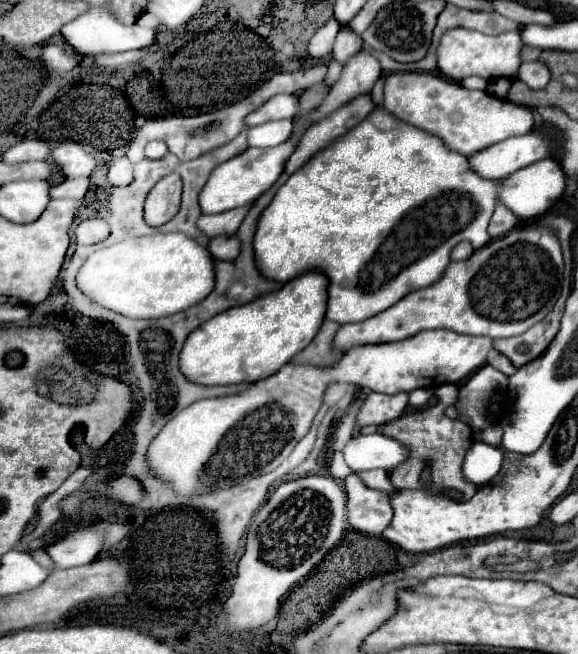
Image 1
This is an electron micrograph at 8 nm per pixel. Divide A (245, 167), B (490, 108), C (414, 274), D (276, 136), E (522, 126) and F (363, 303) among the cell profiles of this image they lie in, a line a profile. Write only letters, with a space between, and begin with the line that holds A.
A
B E
C F
D

